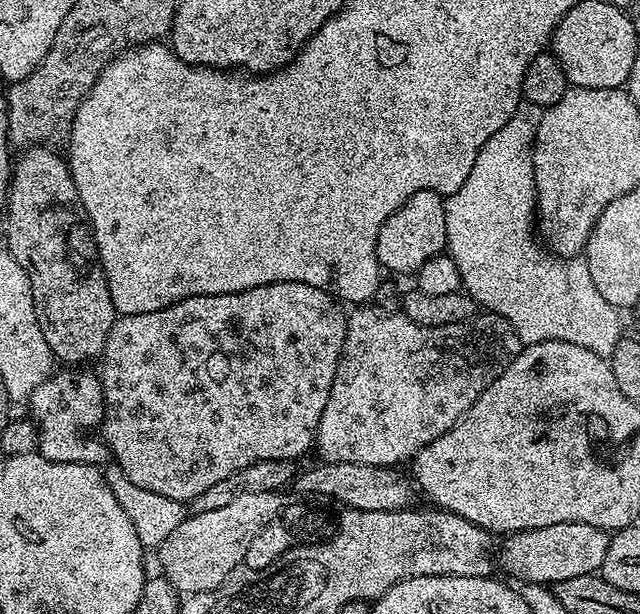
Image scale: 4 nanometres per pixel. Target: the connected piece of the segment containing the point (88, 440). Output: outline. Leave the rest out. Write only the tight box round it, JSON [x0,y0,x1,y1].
[27,367,111,467]

